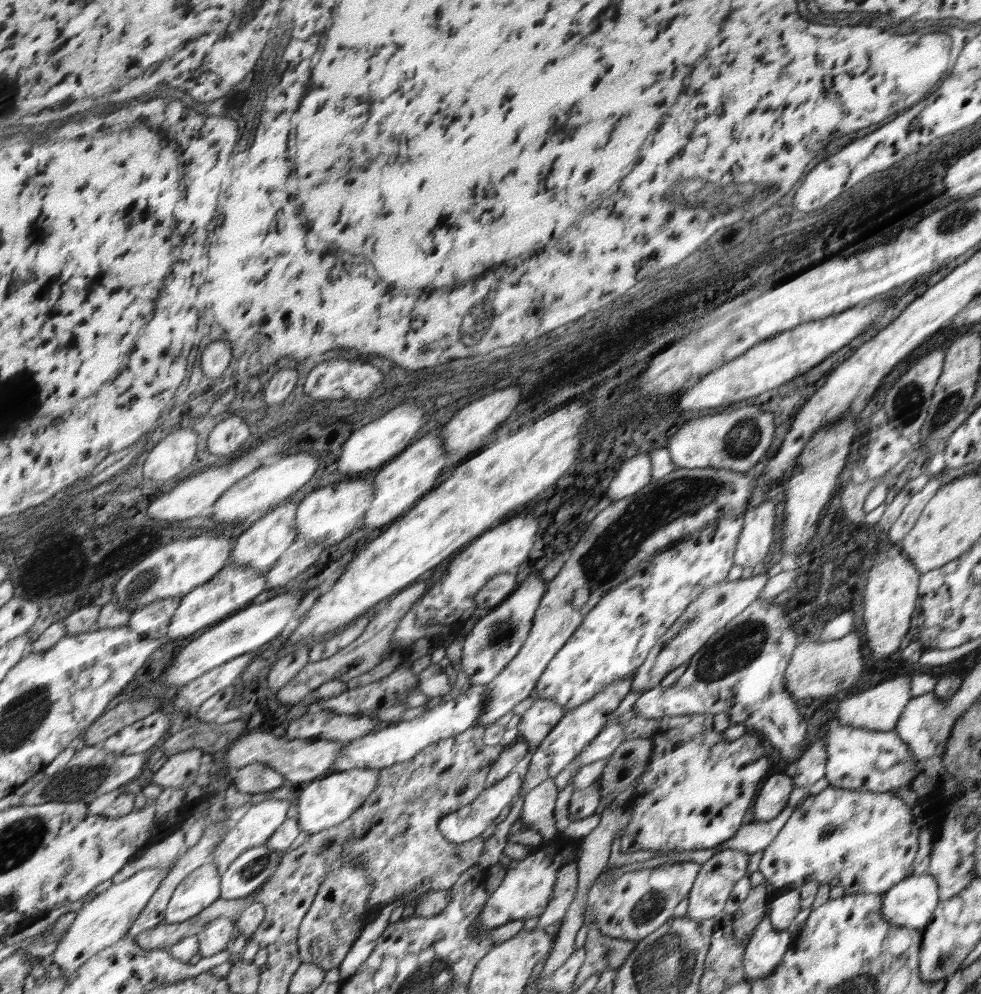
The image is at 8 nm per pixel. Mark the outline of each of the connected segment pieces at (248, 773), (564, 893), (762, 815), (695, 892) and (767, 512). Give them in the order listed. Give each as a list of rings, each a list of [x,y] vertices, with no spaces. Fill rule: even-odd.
[[[253,763],[233,775],[232,784],[242,794],[268,793],[288,785],[285,776],[262,764]]]
[[[570,863],[557,872],[555,877],[555,887],[551,894],[548,906],[533,924],[533,931],[545,929],[550,924],[562,921],[570,903],[577,893],[578,868],[577,864]]]
[[[775,773],[764,782],[759,797],[756,798],[754,809],[752,809],[751,822],[771,821],[779,816],[787,808],[786,800],[793,792],[792,777],[784,776],[784,773]]]
[[[722,850],[715,854],[699,871],[694,888],[688,896],[689,905],[686,916],[695,921],[712,919],[722,913],[734,885],[744,876],[746,868],[750,864],[750,855],[740,850]]]
[[[766,499],[758,507],[748,510],[743,517],[743,532],[739,536],[735,561],[736,565],[744,569],[754,569],[758,562],[767,557],[768,550],[774,542],[774,503]]]

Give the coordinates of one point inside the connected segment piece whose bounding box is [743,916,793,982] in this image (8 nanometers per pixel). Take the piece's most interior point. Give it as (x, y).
(766, 946)

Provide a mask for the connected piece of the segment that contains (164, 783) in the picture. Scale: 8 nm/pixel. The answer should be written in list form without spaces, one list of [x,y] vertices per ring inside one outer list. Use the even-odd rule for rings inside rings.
[[[195,749],[170,758],[169,761],[154,773],[152,782],[164,788],[184,786],[190,776],[200,770],[204,751]]]

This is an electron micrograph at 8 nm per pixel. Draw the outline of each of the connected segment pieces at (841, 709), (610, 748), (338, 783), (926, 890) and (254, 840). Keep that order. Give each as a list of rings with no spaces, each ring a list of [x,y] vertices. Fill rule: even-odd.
[[[900,676],[900,678],[888,680],[888,682],[876,684],[872,688],[866,688],[864,692],[854,690],[854,694],[848,692],[846,698],[838,698],[835,716],[840,725],[857,726],[874,731],[896,732],[896,722],[912,697],[910,677]]]
[[[619,722],[608,724],[599,734],[592,740],[592,743],[582,750],[582,753],[576,757],[576,768],[580,770],[582,767],[602,760],[602,758],[610,758],[613,753],[624,742],[624,730]]]
[[[351,769],[339,773],[329,773],[312,782],[301,785],[298,798],[298,824],[309,835],[331,829],[346,821],[369,797],[379,784],[380,769]]]
[[[930,873],[912,875],[884,894],[883,917],[893,927],[924,928],[934,920],[939,901],[939,883]]]
[[[270,799],[252,805],[243,818],[226,834],[213,856],[221,877],[239,860],[246,849],[265,845],[279,826],[287,820],[290,801]]]

